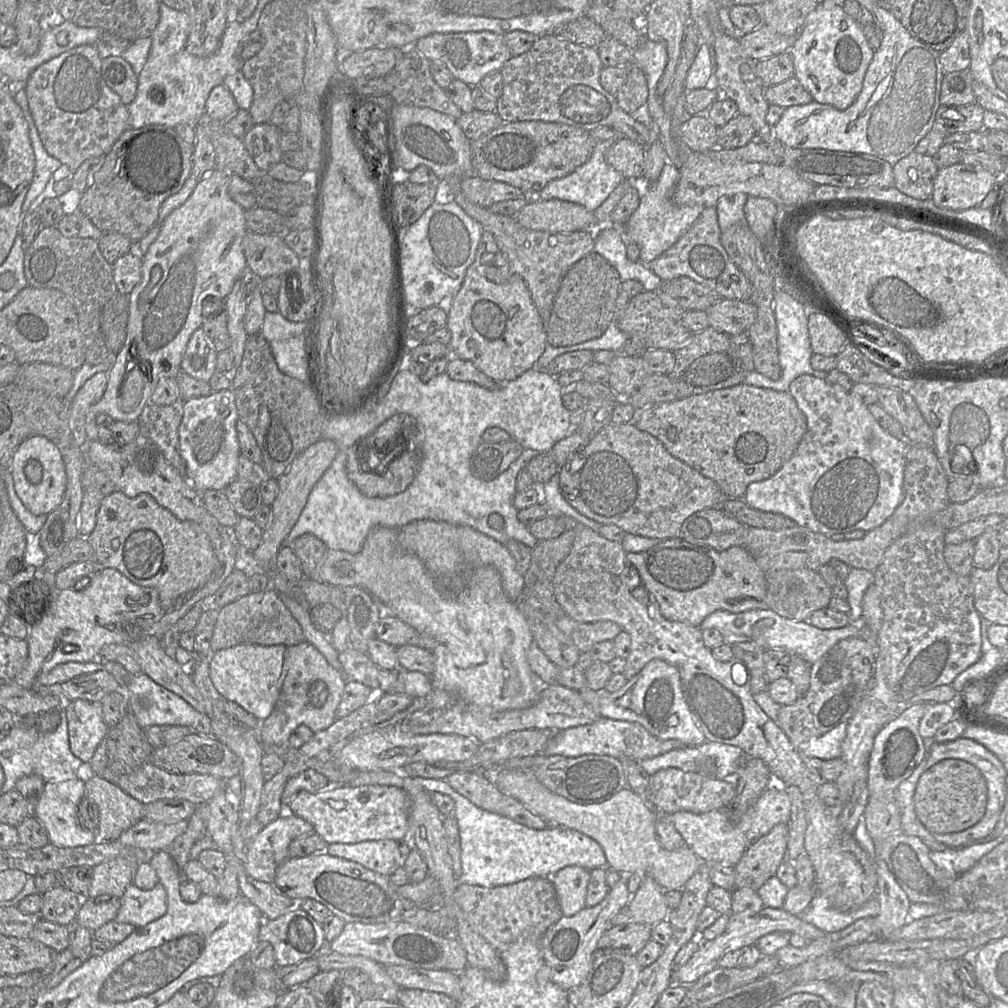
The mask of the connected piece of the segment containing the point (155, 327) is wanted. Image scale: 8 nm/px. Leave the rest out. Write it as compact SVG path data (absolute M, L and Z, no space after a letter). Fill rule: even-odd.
M213 169L209 172L205 177L201 178L192 194L188 197L188 199L178 208L176 208L173 212L171 212L163 222L163 225L159 231L156 239L151 243L145 254L142 256L142 276L140 282L133 288L133 290L128 295L129 298L129 319L127 325L127 335L125 342L120 349L120 351L114 356L112 361L112 367L108 371L108 383L106 386L106 390L102 396L102 398L95 404L89 407L86 414L86 436L88 441L98 441L98 425L96 423L97 416L99 414L106 414L109 418L114 421L123 421L123 422L137 422L140 414L142 413L144 407L150 403L150 397L161 378L171 378L175 379L182 371L181 371L181 361L183 358L183 354L187 343L194 333L196 329L201 326L201 306L203 300L207 296L214 296L219 299L226 299L226 297L230 294L233 289L235 282L241 279L244 274L248 271L247 261L243 252L242 242L244 236L246 235L247 228L245 223L245 209L243 209L239 204L231 199L228 193L228 183L230 179L230 175L228 172L225 172L220 169ZM135 364L141 367L141 370L146 374L146 383L143 389L141 400L137 407L131 412L125 412L119 407L119 395L121 393L123 381L131 375L131 371L134 369Z

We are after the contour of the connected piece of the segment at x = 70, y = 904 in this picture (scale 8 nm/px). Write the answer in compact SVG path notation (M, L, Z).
M55 886L42 895L40 917L49 922L69 925L76 919L82 898L65 887Z

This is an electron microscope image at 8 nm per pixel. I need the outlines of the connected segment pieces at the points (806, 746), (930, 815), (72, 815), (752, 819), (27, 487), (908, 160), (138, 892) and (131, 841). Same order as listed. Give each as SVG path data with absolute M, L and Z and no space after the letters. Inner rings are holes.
M842 722L832 730L818 737L811 737L797 748L804 759L817 757L821 760L839 758L842 742L846 736L847 722Z
M944 759L920 776L914 793L914 809L918 819L931 833L961 832L983 818L987 792L986 780L977 767L960 759Z
M85 777L61 782L47 782L38 804L33 808L33 815L48 831L50 843L58 847L87 846L99 840L97 832L83 830L76 822L77 807L85 796Z
M775 781L762 792L758 799L740 817L735 818L730 809L717 809L696 814L679 811L672 814L657 813L673 824L685 844L706 862L718 862L735 867L746 849L757 839L767 834L779 823L787 823L791 814L791 798L781 781Z
M43 436L23 440L9 462L17 496L33 515L48 515L61 503L66 489L66 471L59 447Z
M912 151L893 165L893 186L918 200L931 197L938 167L933 156Z
M132 882L121 897L121 907L114 920L139 928L162 917L167 908L167 893L160 882L149 890L140 889Z
M142 819L124 831L117 841L145 851L166 850L178 836L186 831L187 826L187 820L166 823Z

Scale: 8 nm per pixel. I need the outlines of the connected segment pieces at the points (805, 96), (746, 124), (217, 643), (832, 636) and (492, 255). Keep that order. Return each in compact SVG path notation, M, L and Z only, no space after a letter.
M793 76L786 81L764 89L764 97L769 105L788 108L813 101L811 94Z
M737 114L727 124L718 128L716 147L736 149L756 140L756 131L752 120L745 115Z
M275 589L251 592L219 608L219 615L212 635L214 653L239 644L284 645L288 648L303 642L305 642L305 637L300 624L285 606L280 593Z
M778 614L773 618L772 626L757 636L766 649L784 650L812 664L839 641L861 636L861 623L849 623L837 629L819 629L809 621L795 621Z
M483 230L475 260L468 267L460 290L446 303L446 309L446 327L451 332L451 356L471 361L497 382L507 383L534 368L546 348L546 330L529 288L524 279L510 267L494 236L487 230Z

